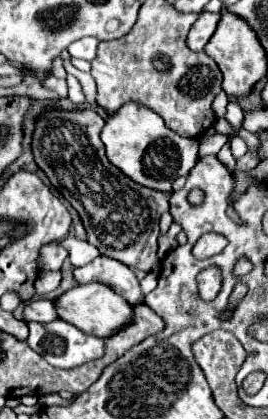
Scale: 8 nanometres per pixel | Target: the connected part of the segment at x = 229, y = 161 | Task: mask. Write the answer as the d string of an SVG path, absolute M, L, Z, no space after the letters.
M233 135L228 137L228 141L222 147L222 149L217 154L218 159L226 166L226 168L233 172L236 166L236 160L231 153L231 139L233 139Z

